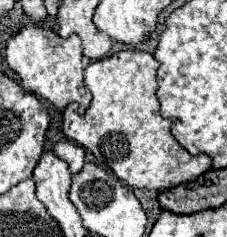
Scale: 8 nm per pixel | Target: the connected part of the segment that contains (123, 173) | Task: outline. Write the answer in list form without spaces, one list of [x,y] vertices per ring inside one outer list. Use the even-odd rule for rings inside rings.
[[[126,49],[104,57],[100,61],[92,61],[84,71],[84,83],[92,93],[92,103],[84,115],[76,111],[62,111],[62,131],[70,141],[76,141],[84,149],[88,149],[100,167],[110,167],[120,181],[130,185],[132,189],[172,189],[176,185],[188,183],[210,169],[208,155],[192,157],[180,143],[172,137],[170,119],[162,119],[156,97],[156,69],[158,63],[150,53],[138,49]]]

